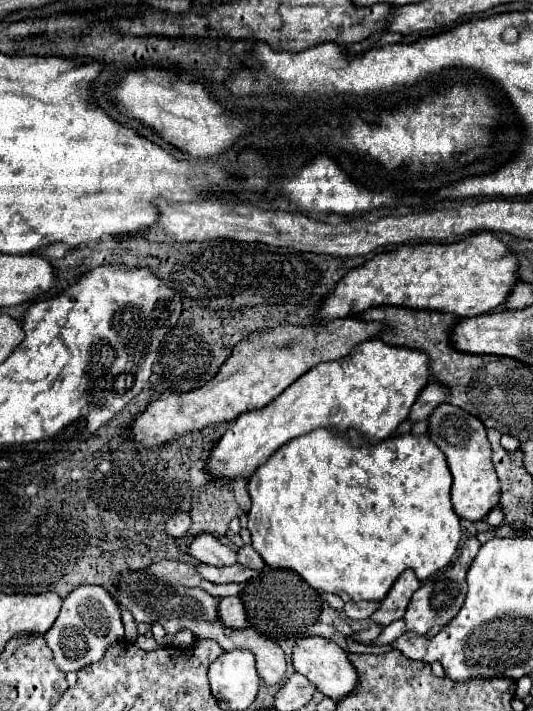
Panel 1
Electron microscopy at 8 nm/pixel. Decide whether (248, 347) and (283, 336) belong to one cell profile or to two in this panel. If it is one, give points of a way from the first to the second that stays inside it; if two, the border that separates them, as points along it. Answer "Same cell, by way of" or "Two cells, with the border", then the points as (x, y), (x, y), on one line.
Same cell, by way of (265, 339)

